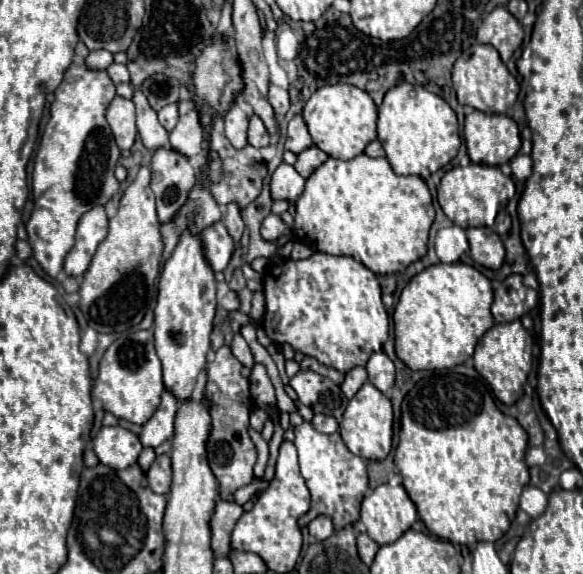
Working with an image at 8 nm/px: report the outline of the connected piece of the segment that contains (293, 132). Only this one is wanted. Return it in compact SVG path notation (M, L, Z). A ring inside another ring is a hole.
M297 114L287 128L287 140L285 140L285 150L293 152L293 154L301 154L303 150L307 150L311 146L311 136L307 132L307 126L303 122L303 118Z

